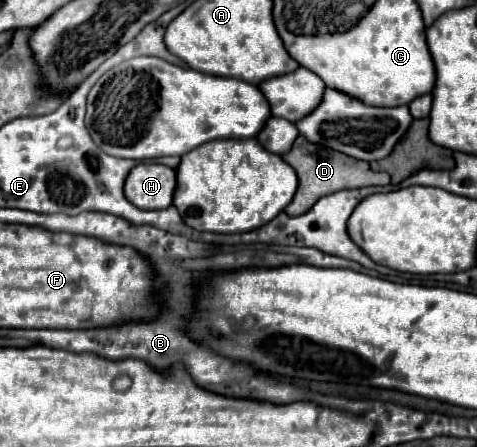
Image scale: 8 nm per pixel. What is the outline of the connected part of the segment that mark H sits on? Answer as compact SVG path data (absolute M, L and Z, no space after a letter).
M141 163L125 181L125 197L141 209L167 209L173 205L177 173L165 165Z

